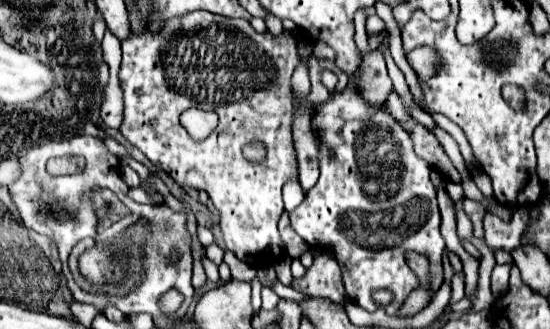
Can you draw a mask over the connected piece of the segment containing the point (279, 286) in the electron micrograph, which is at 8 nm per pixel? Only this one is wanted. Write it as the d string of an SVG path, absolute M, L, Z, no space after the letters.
M276 281L271 288L280 298L300 302L302 299L308 297L306 294L298 292L291 287L285 286L280 281Z

